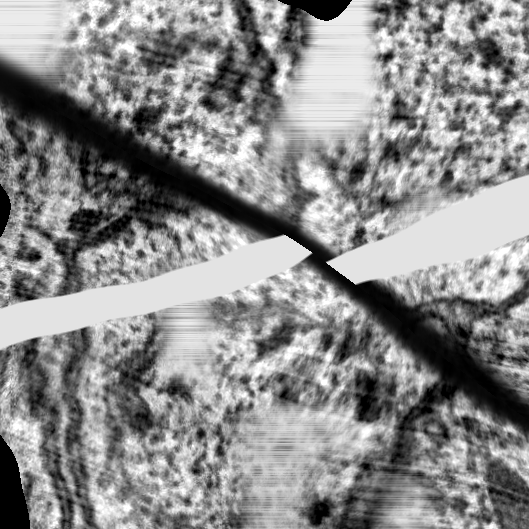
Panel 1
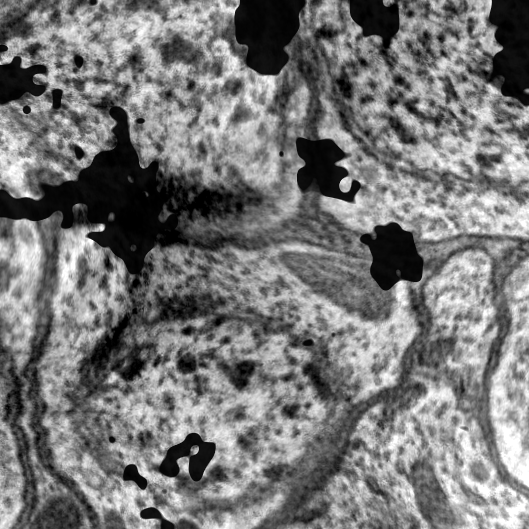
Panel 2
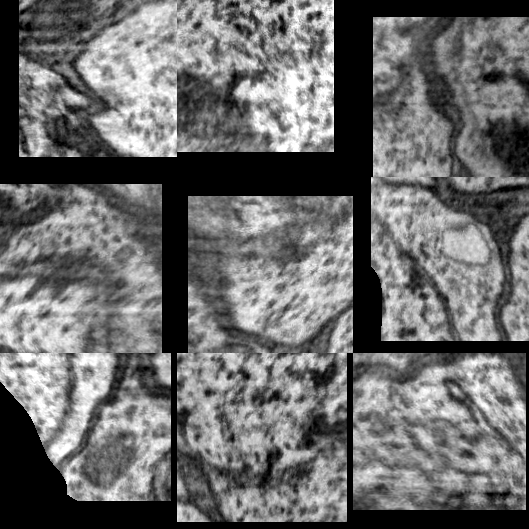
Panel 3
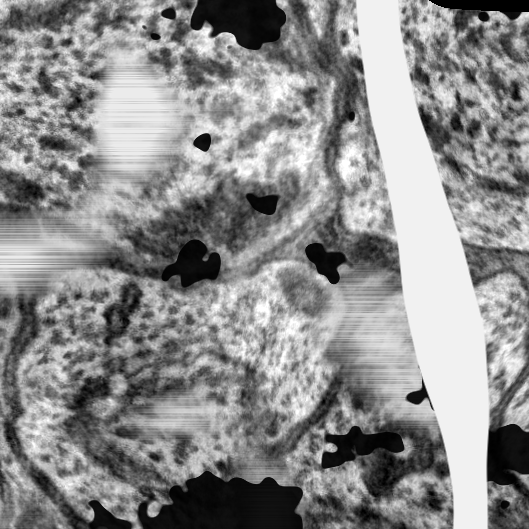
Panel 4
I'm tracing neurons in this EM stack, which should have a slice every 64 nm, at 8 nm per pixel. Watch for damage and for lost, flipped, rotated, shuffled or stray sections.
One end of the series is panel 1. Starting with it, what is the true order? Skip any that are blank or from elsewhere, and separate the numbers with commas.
1, 2, 4, 3

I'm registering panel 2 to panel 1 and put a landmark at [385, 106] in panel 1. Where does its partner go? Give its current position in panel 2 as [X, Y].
[390, 90]

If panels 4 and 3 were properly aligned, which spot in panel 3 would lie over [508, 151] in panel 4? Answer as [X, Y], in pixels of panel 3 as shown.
[272, 450]

